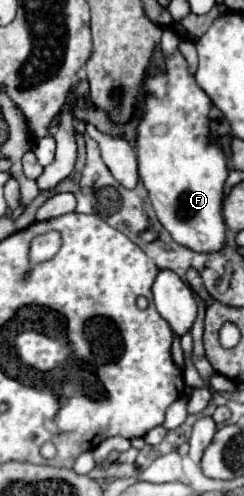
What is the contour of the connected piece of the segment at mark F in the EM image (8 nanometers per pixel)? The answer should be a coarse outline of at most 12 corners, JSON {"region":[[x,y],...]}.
{"region":[[163,29],[145,81],[139,177],[195,253],[227,247],[211,99]]}

